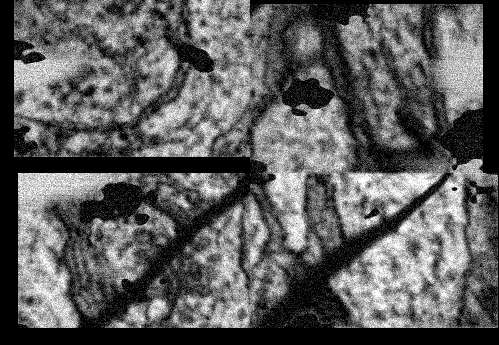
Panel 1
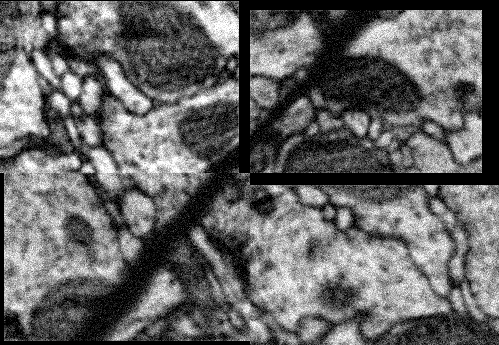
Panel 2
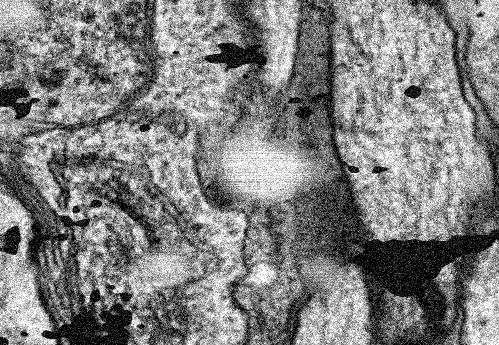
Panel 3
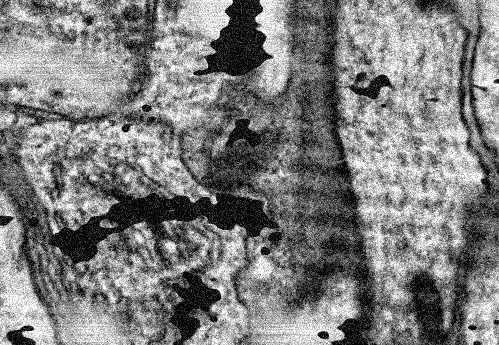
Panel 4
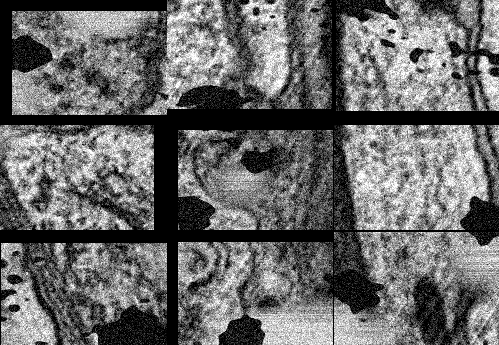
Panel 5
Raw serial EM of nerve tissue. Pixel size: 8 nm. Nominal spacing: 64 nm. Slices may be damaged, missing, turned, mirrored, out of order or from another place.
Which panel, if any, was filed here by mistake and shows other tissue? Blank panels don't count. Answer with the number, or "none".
2

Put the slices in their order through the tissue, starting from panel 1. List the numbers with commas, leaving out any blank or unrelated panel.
1, 3, 4, 5

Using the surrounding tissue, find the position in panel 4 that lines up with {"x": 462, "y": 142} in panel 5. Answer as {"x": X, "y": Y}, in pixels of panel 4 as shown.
{"x": 454, "y": 138}

